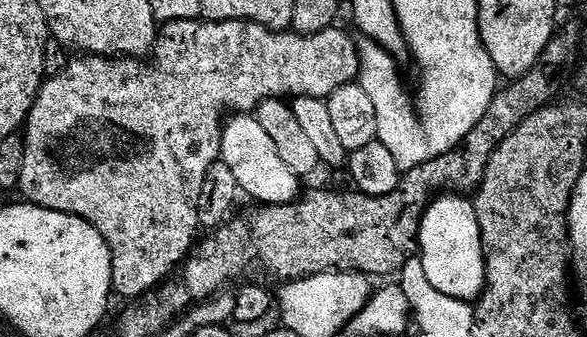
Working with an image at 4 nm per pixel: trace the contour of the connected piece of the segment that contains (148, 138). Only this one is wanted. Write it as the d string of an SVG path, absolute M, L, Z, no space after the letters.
M170 21L159 30L152 65L144 59L131 57L93 57L81 56L80 61L69 60L62 73L49 76L40 87L40 93L28 113L28 119L22 129L24 138L24 158L22 175L18 186L23 200L30 205L37 205L50 211L74 215L90 223L106 239L112 252L112 287L115 296L124 299L140 299L151 293L165 279L177 272L178 266L191 254L198 223L198 195L202 195L202 183L206 171L213 161L220 156L220 133L224 130L226 115L248 115L264 101L273 99L291 99L293 97L329 98L334 91L353 84L360 75L360 50L358 41L351 32L343 33L340 27L318 31L318 35L302 35L295 31L277 31L267 29L253 21Z

